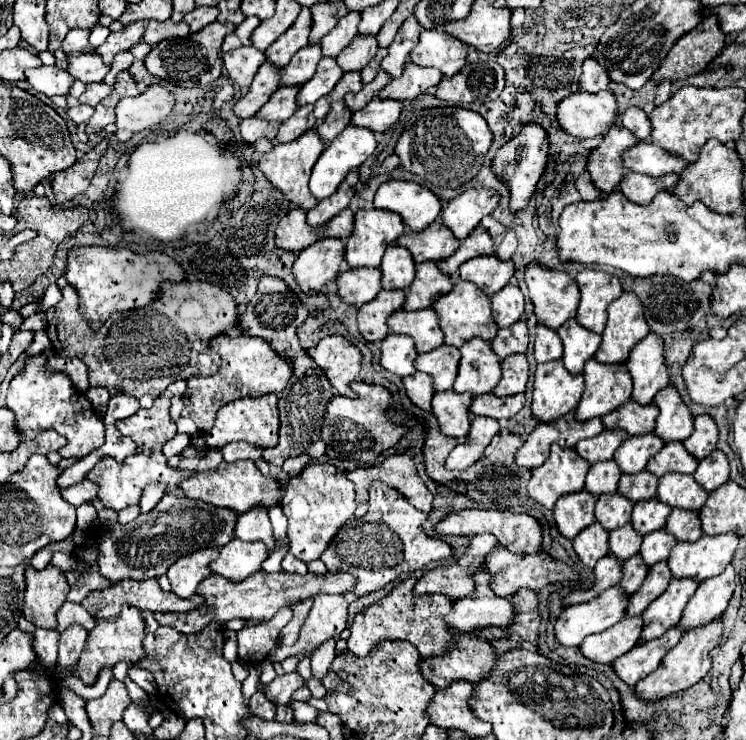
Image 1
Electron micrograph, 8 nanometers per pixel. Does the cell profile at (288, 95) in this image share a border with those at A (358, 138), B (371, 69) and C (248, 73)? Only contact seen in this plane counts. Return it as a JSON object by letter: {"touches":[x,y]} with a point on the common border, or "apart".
{"A":"apart","B":"apart","C":"apart"}

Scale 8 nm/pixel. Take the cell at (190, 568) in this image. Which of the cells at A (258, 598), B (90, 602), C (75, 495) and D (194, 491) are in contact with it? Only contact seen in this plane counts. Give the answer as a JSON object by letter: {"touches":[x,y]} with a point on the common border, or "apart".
{"A":{"touches":[203,581]},"B":{"touches":[182,596]},"C":"apart","D":"apart"}

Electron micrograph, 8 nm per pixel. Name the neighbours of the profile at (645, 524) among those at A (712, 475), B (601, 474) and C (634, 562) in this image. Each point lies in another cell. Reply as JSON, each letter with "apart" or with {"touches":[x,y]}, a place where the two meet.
{"A":"apart","B":"apart","C":"apart"}

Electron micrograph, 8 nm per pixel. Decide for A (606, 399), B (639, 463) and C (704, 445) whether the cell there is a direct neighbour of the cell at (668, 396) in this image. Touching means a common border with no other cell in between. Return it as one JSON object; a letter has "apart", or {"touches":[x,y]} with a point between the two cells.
{"A":"apart","B":{"touches":[659,436]},"C":{"touches":[693,429]}}

